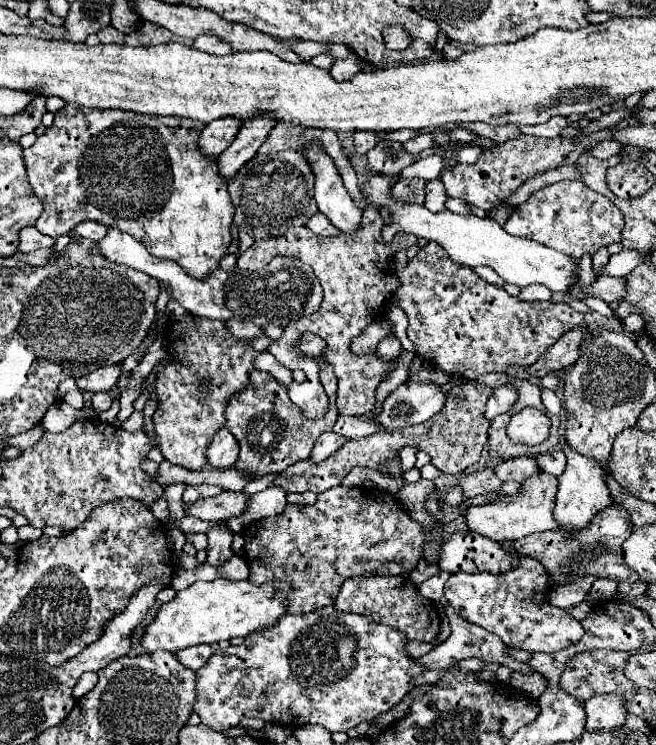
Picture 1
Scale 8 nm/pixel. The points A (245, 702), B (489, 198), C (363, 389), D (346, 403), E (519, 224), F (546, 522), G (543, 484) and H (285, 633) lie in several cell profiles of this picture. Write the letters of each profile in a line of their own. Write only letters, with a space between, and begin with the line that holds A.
A H
B
C D
E
F G

